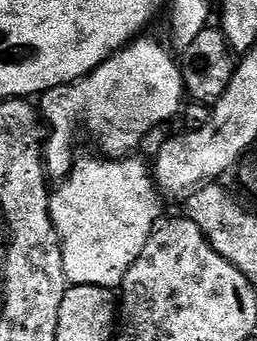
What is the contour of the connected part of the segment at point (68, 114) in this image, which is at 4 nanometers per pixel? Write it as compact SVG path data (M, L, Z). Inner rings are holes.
M145 38L134 39L128 47L122 47L77 83L57 88L55 97L40 96L39 110L48 127L44 157L50 180L60 181L73 170L73 146L77 143L80 127L98 135L102 156L125 157L136 152L133 150L144 141L148 131L180 116L186 93L178 60L169 56L168 46L165 48L163 44Z

